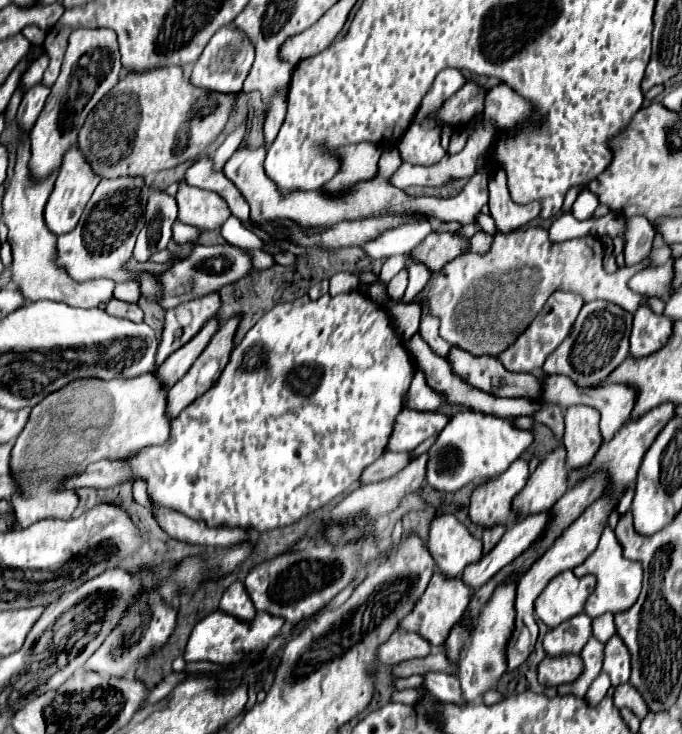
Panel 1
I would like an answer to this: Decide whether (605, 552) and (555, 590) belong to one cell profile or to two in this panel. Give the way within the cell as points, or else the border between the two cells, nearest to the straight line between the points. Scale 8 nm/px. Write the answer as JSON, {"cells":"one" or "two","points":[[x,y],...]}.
{"cells":"two","points":[[572,570],[572,573],[578,577],[593,575],[593,578],[596,578],[596,586],[585,602],[584,611]]}

